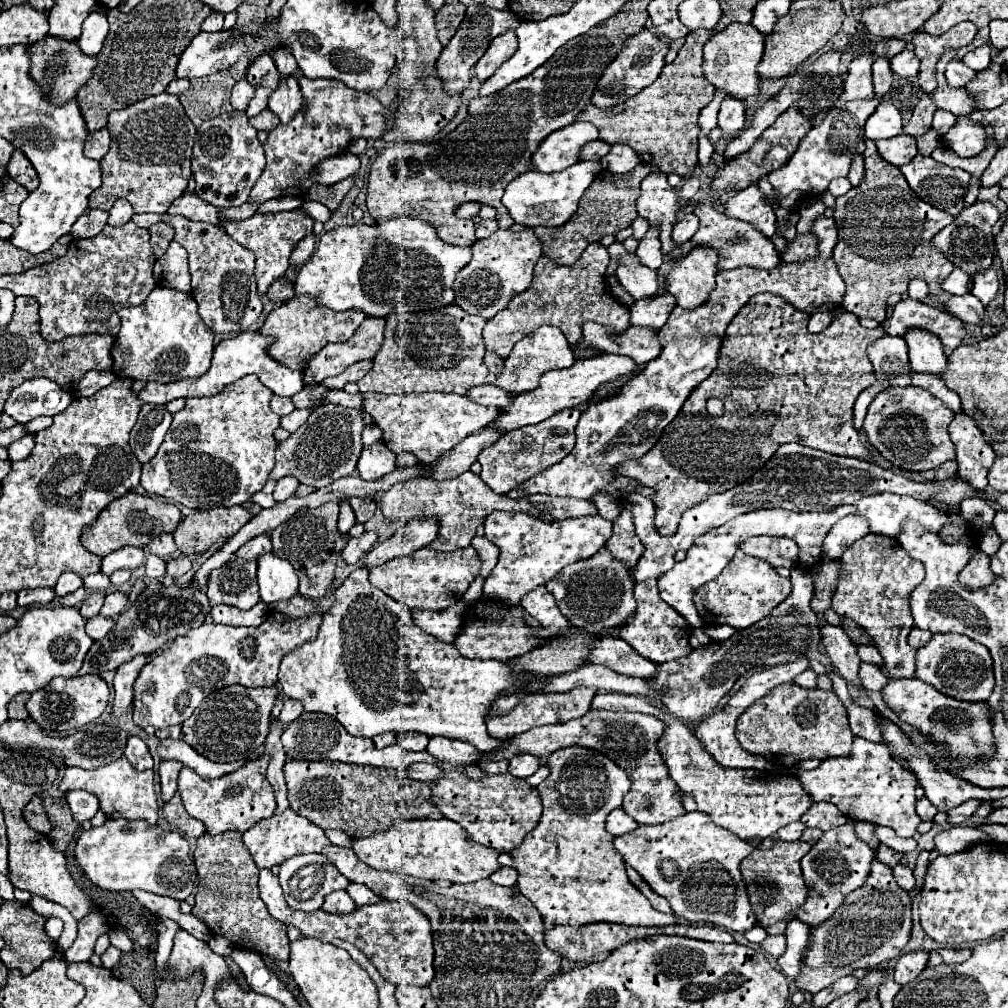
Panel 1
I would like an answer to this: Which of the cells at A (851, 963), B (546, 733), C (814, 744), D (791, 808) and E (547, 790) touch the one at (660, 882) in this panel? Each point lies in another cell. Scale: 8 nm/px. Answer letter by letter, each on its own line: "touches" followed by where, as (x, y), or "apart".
A: apart
B: touches (663, 822)
C: apart
D: touches (722, 825)
E: touches (617, 851)

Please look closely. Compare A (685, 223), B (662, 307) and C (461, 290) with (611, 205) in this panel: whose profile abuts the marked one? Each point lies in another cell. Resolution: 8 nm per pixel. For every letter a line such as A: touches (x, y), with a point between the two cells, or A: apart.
A: apart
B: apart
C: touches (539, 242)

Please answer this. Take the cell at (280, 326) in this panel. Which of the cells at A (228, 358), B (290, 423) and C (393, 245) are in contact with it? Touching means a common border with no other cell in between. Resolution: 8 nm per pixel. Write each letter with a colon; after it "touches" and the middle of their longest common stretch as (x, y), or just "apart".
A: touches (273, 358)
B: apart
C: touches (331, 308)

